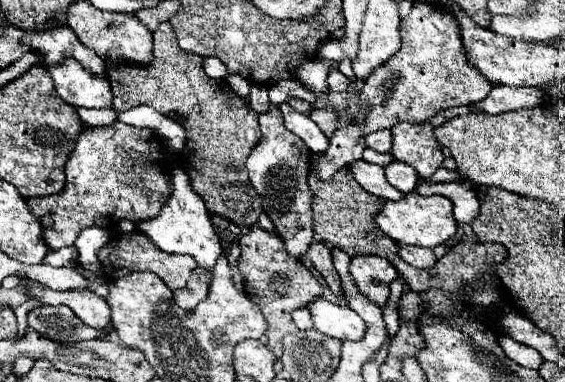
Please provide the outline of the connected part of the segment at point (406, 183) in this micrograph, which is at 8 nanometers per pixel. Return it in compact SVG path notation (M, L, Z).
M398 160L390 162L384 170L386 170L388 182L390 182L394 188L398 188L400 192L406 192L406 194L412 192L412 190L416 190L416 186L418 186L418 182L420 182L418 172L412 170L412 166L406 166L404 162L398 162Z

